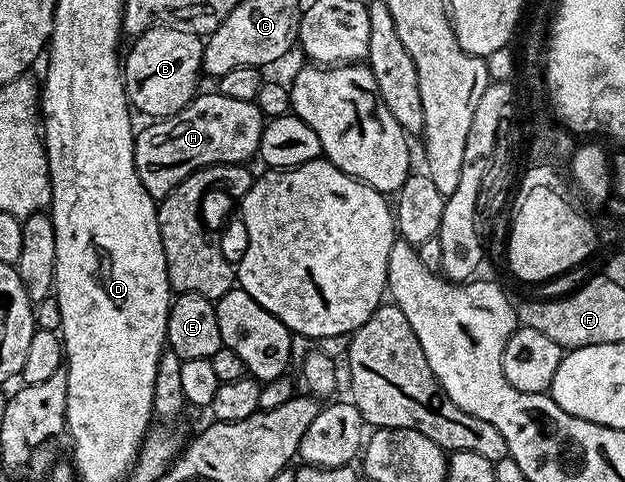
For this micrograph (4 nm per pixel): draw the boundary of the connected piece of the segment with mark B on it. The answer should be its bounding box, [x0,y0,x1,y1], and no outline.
[122,26,204,120]

